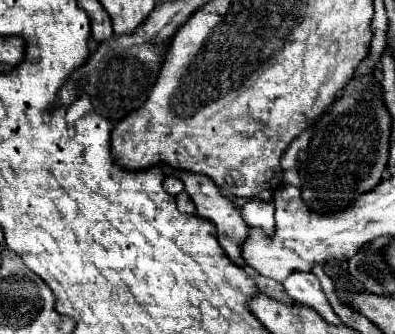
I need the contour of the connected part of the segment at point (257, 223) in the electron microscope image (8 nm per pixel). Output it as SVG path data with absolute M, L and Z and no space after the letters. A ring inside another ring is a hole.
M252 200L242 206L242 218L252 228L262 228L264 232L274 232L274 204Z

